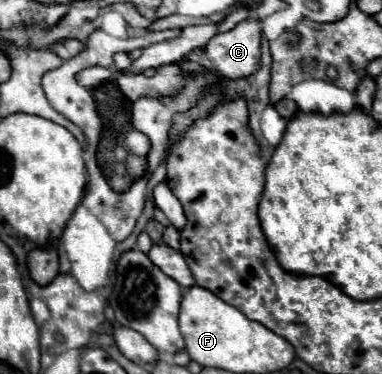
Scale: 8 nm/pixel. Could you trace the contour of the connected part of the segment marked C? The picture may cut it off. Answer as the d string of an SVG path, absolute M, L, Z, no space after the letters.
M245 19L227 33L215 35L201 51L211 61L209 71L225 79L245 79L261 69L261 23Z

